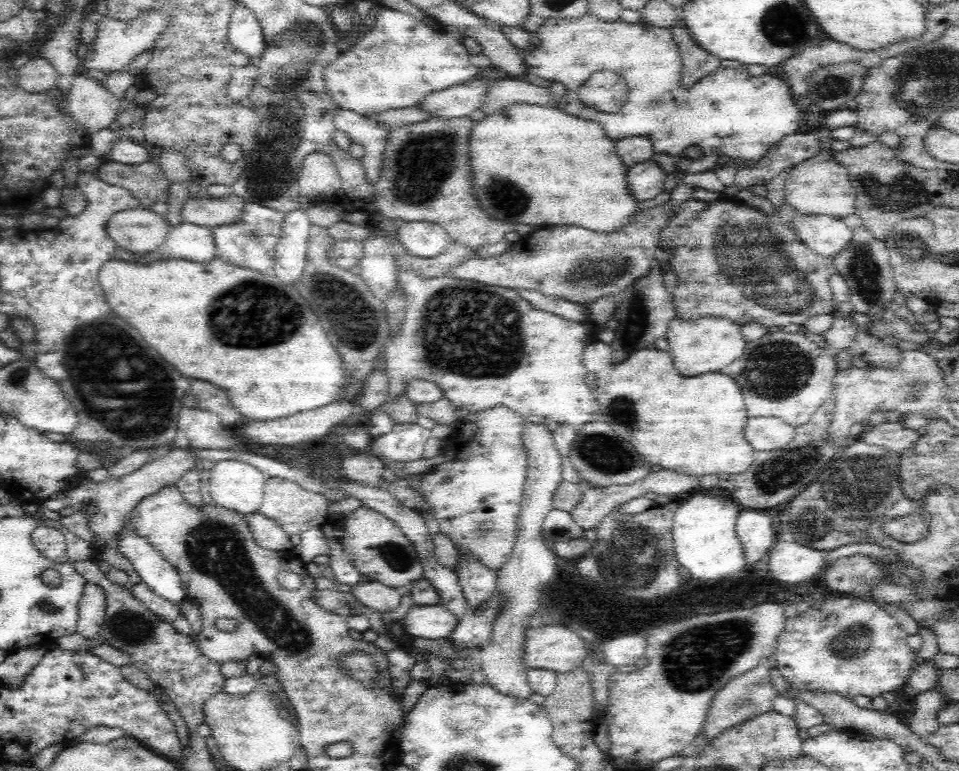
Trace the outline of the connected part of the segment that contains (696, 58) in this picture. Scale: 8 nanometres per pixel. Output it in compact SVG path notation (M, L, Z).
M683 7L675 10L674 22L670 24L670 29L672 29L672 39L679 46L682 55L683 69L680 82L684 87L692 86L704 74L710 74L720 66L721 60L701 48L694 40L683 21Z

